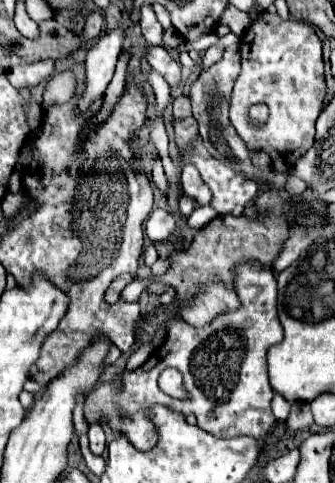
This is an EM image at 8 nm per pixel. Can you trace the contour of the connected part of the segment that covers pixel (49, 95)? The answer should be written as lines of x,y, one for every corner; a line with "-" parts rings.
69,71
53,75
53,79
47,83
47,89
43,93
43,109
47,109
51,103
65,103
75,93
73,75

